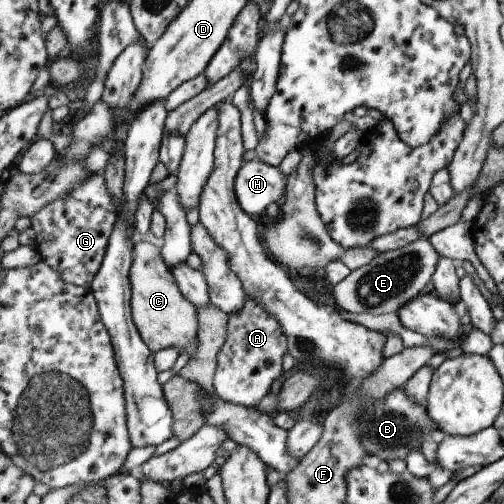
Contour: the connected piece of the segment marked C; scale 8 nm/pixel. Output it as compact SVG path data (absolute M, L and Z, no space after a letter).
M137 241L134 245L134 264L130 279L134 321L143 340L154 353L166 348L177 348L179 354L187 354L189 358L193 358L199 352L198 308L179 288L170 265L162 256L162 250L149 242Z

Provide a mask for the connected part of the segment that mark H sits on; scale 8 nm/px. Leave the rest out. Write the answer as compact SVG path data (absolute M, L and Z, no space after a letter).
M259 158L247 161L235 180L239 204L247 214L264 221L267 206L282 203L287 182L287 176L278 167Z

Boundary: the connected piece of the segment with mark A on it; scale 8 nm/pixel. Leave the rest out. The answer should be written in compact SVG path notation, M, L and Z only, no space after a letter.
M247 296L243 310L230 315L227 342L223 344L218 356L218 367L214 378L214 392L225 402L256 407L264 396L271 392L275 379L283 372L283 356L290 354L286 330L267 308Z

